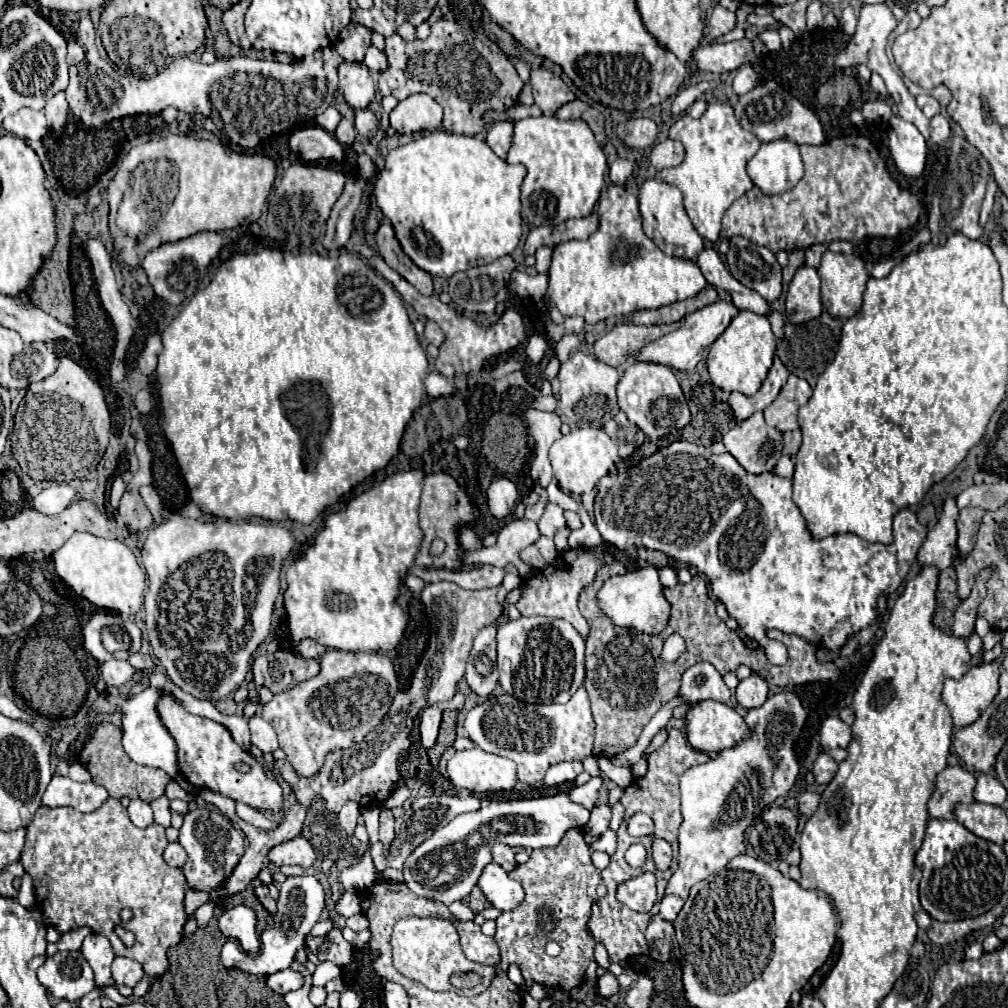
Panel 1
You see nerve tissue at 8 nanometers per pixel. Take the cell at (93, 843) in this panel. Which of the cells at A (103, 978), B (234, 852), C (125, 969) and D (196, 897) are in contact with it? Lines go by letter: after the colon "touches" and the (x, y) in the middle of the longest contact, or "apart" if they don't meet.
A: touches (108, 939)
B: touches (184, 877)
C: touches (133, 960)
D: touches (184, 903)

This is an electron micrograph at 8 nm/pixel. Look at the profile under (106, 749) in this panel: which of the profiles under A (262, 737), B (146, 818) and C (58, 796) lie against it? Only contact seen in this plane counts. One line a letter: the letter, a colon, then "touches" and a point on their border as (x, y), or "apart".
A: apart
B: touches (142, 799)
C: touches (102, 786)

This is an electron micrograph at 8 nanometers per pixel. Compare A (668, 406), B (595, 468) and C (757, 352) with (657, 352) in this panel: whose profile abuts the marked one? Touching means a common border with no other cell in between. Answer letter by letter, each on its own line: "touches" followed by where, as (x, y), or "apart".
A: touches (654, 362)
B: apart
C: touches (724, 330)

